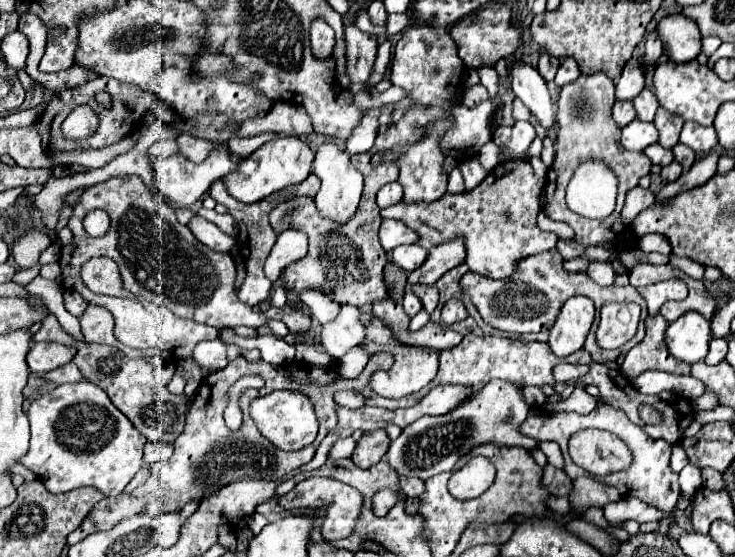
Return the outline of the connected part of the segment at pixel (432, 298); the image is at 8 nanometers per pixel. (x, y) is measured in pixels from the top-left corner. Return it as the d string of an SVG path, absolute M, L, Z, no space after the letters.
M411 285L411 291L421 299L423 309L427 313L433 313L433 309L437 307L437 301L439 301L439 293L437 293L435 285Z

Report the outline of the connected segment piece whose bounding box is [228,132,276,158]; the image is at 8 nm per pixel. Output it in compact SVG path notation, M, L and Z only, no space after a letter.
M264 133L252 138L233 138L228 142L229 149L237 156L247 158L264 143L276 136L275 133Z

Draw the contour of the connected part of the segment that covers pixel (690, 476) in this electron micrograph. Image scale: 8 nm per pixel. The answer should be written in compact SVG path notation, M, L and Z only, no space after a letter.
M687 465L681 473L679 473L679 485L683 493L695 495L701 489L701 471L695 465Z

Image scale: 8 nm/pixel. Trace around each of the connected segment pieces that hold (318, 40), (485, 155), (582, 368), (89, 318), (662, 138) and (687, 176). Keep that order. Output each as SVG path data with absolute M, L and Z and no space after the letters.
M313 19L310 27L311 53L317 59L331 59L335 49L335 34L333 29L321 19Z
M489 141L479 150L479 162L488 172L497 165L497 145L493 141Z
M563 365L563 367L555 367L555 369L559 369L559 373L555 371L555 375L561 377L559 383L565 383L565 381L573 381L573 379L583 377L589 371L589 365Z
M89 305L81 315L81 333L87 343L115 345L117 339L113 339L113 326L112 315L104 307Z
M659 107L653 123L659 131L659 145L671 149L675 143L679 143L679 133L681 133L681 127L683 127L681 117L677 117L675 113L669 113L667 109Z
M713 151L707 153L705 157L697 159L695 165L689 171L685 171L677 181L661 187L661 191L657 195L657 201L665 201L669 197L675 197L677 193L683 193L687 189L693 189L693 187L699 187L699 185L707 183L717 173L717 159L719 159L719 155L713 153Z

